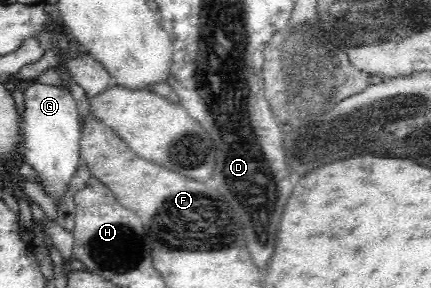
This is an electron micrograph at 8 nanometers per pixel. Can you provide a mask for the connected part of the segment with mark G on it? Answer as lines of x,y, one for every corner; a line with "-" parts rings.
31,80
23,91
25,110
22,113
23,130
26,139
26,161
38,172
42,178
40,184
56,203
64,196
68,183
80,162
79,142
80,126
78,119
78,103
71,92
65,86
42,84

